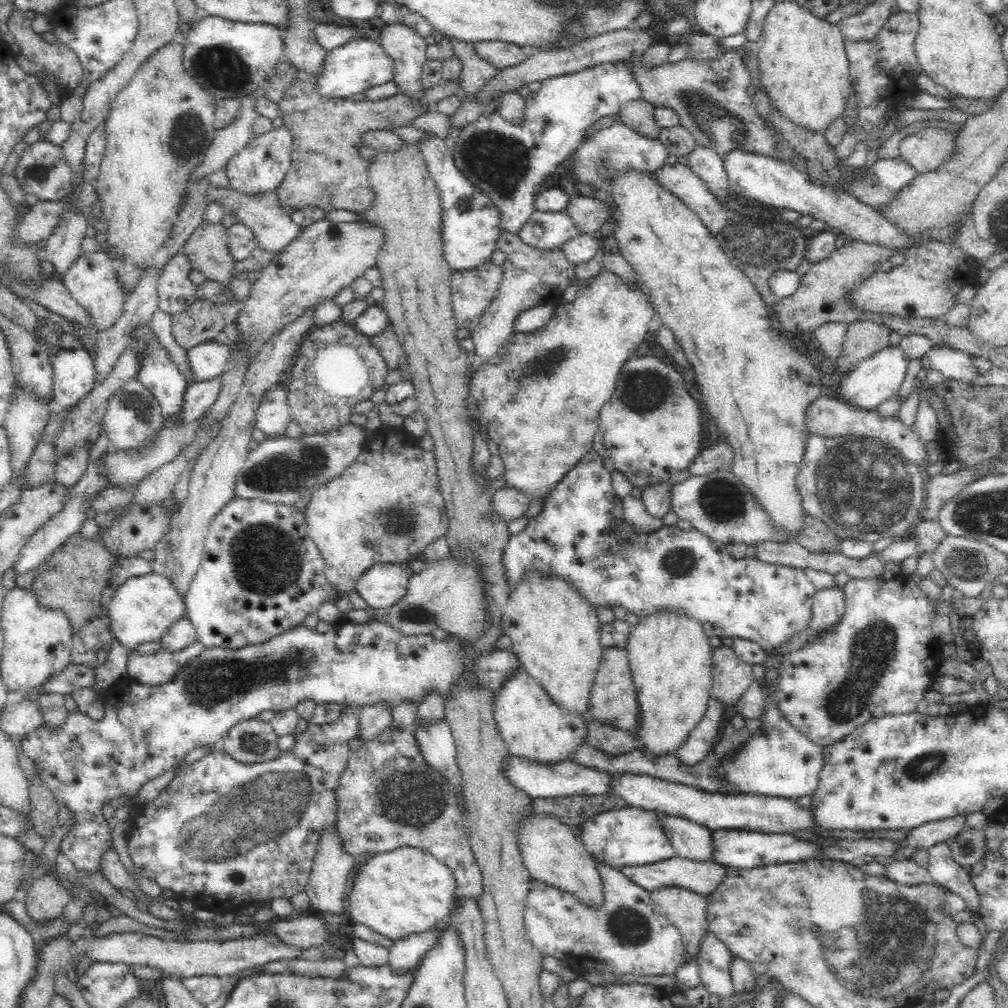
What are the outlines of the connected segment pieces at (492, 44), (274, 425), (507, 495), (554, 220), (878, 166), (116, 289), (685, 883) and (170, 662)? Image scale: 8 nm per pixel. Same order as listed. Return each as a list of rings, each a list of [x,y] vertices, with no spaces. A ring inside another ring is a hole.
[[[482,41],[474,42],[474,51],[480,55],[482,60],[489,62],[497,69],[503,69],[508,66],[518,64],[526,59],[526,53],[521,46],[513,45],[502,41]]]
[[[279,383],[266,392],[256,411],[255,427],[264,432],[268,438],[282,437],[291,421],[287,392]]]
[[[503,486],[492,493],[492,509],[502,517],[502,520],[510,521],[520,518],[528,510],[530,497],[528,494],[512,487]]]
[[[536,210],[517,232],[524,245],[546,250],[560,248],[562,243],[574,238],[578,233],[568,213]]]
[[[886,158],[878,159],[871,170],[874,176],[879,179],[879,182],[891,191],[898,191],[902,186],[910,184],[912,178],[916,176],[915,168],[910,167],[904,159]]]
[[[97,251],[79,256],[65,272],[63,283],[74,300],[86,310],[98,332],[110,330],[123,312],[124,293],[116,281],[116,263],[108,253]]]
[[[681,857],[638,867],[626,866],[618,870],[650,892],[660,887],[682,887],[701,895],[709,895],[726,877],[725,868],[719,863],[696,863]]]
[[[197,640],[186,646],[186,648],[176,652],[160,649],[156,654],[140,654],[139,652],[136,652],[135,649],[131,650],[128,654],[128,658],[126,658],[126,675],[133,677],[142,684],[148,684],[150,686],[164,684],[168,682],[184,664],[189,663],[190,660],[200,656],[204,648],[205,646]]]

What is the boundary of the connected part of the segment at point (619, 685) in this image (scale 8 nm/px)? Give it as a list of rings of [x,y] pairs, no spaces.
[[[618,647],[603,648],[602,658],[590,691],[588,715],[592,719],[629,731],[634,735],[638,724],[636,698],[637,692],[632,680],[627,650]]]

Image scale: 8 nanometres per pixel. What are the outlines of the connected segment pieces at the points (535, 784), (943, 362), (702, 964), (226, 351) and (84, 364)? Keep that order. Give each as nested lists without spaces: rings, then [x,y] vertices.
[[[508,754],[506,762],[502,764],[502,775],[515,788],[526,793],[530,799],[604,794],[611,790],[610,782],[614,780],[613,774],[582,766],[572,760],[545,764],[544,762],[520,758],[513,754]]]
[[[932,348],[922,359],[922,367],[934,368],[944,376],[944,379],[958,380],[970,384],[981,375],[973,363],[973,358],[967,353],[953,348]]]
[[[708,931],[695,960],[699,966],[701,982],[708,992],[726,997],[735,994],[728,969],[732,956],[730,949]]]
[[[210,340],[187,350],[193,382],[220,378],[231,359],[231,350],[222,342]]]
[[[83,349],[60,350],[50,357],[53,367],[56,407],[74,406],[84,399],[95,384],[91,354]]]

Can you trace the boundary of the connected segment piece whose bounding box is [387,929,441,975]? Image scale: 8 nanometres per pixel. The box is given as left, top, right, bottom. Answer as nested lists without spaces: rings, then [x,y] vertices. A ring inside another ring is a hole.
[[[428,930],[420,934],[412,934],[400,940],[394,941],[394,945],[389,948],[390,965],[394,975],[406,974],[414,970],[424,958],[424,954],[436,945],[441,932],[438,930]]]

